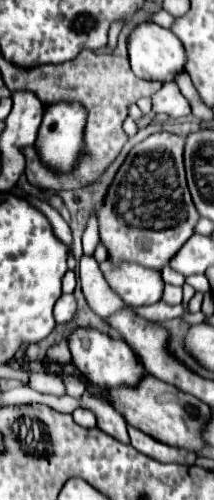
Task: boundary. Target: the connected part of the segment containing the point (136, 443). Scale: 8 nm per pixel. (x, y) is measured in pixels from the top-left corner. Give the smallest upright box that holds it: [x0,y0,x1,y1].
[128,427,196,467]

